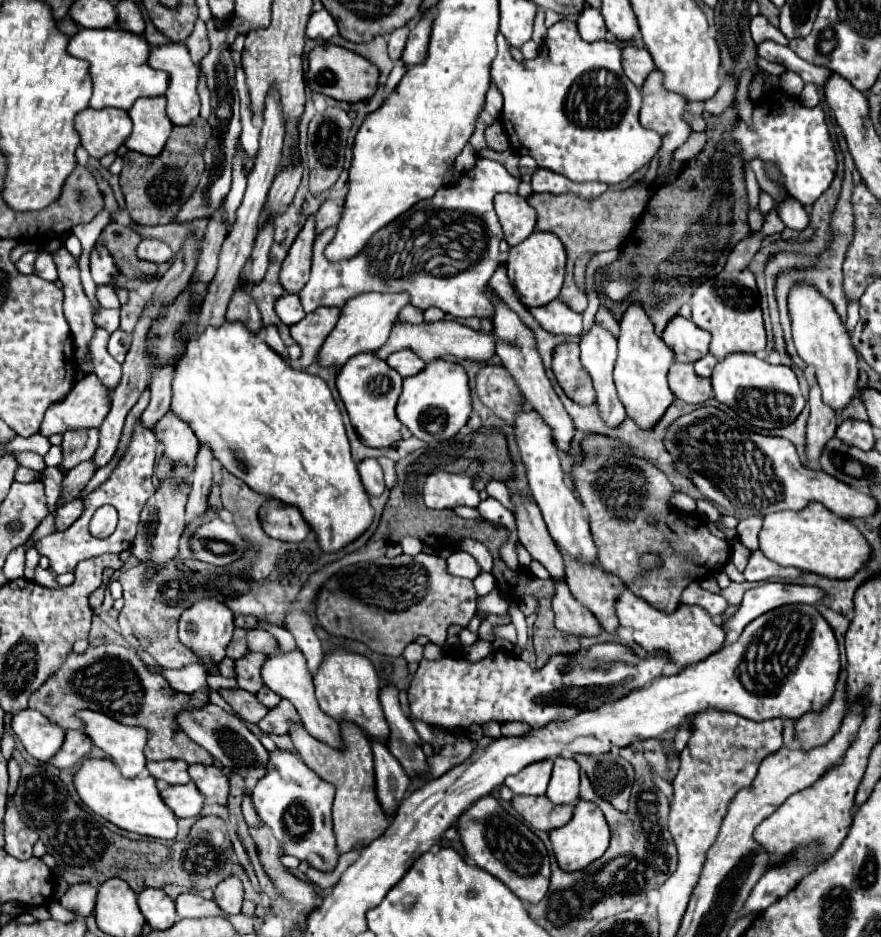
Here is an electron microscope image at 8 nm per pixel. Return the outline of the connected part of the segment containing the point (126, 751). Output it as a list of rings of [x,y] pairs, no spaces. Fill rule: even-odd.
[[[79,710],[77,718],[83,720],[83,732],[89,736],[93,746],[101,748],[121,770],[123,776],[133,778],[145,772],[145,742],[147,732],[143,728],[131,728],[107,718],[93,710]]]

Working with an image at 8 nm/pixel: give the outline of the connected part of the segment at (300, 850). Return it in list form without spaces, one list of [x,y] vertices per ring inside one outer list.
[[[275,750],[271,752],[271,764],[265,778],[261,778],[253,790],[253,806],[261,822],[267,824],[273,830],[273,836],[281,842],[283,854],[295,856],[321,872],[333,872],[339,860],[331,826],[331,802],[335,788],[319,778],[299,756]]]

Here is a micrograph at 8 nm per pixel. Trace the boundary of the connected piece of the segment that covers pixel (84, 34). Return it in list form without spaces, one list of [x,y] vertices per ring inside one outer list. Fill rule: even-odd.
[[[103,28],[103,30],[79,30],[67,44],[67,52],[75,58],[89,62],[89,74],[93,82],[93,96],[89,108],[121,108],[129,110],[133,102],[141,96],[161,96],[167,90],[169,76],[149,68],[149,44],[127,30],[121,28]]]

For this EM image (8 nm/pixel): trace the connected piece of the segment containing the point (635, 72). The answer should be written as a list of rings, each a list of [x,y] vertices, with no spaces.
[[[625,46],[621,58],[623,58],[623,72],[625,72],[625,76],[627,76],[637,88],[641,88],[645,76],[655,70],[655,64],[653,64],[651,54],[649,54],[645,48]]]

